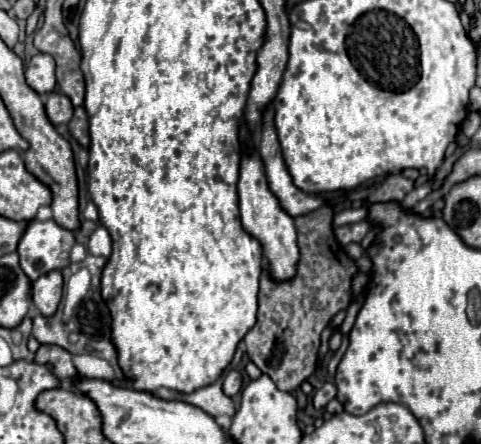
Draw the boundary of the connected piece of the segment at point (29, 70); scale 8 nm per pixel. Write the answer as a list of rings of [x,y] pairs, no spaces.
[[[36,54],[26,66],[26,82],[28,86],[38,92],[38,94],[50,94],[56,86],[56,76],[54,76],[54,58],[46,54]]]

